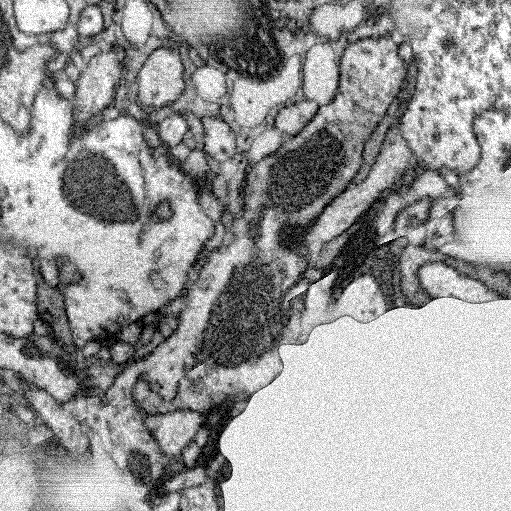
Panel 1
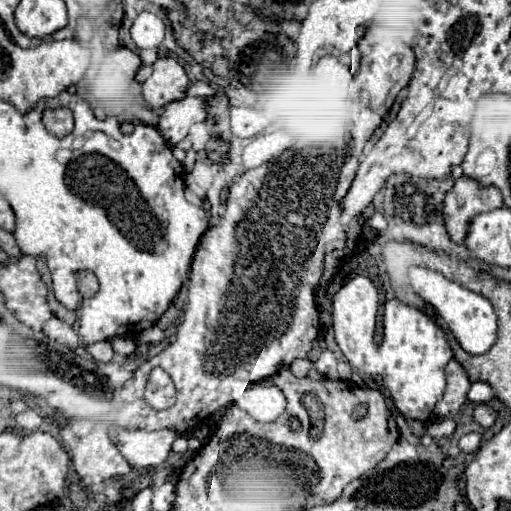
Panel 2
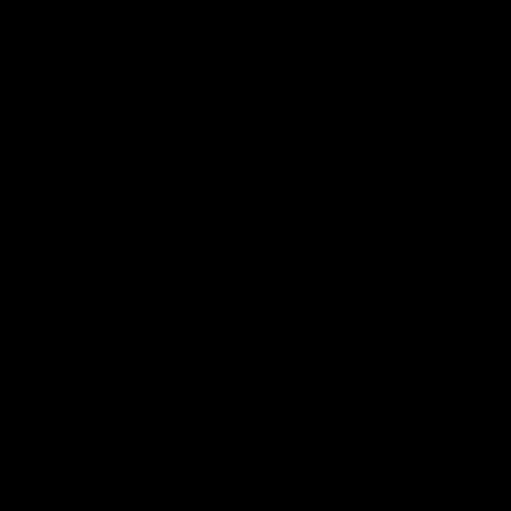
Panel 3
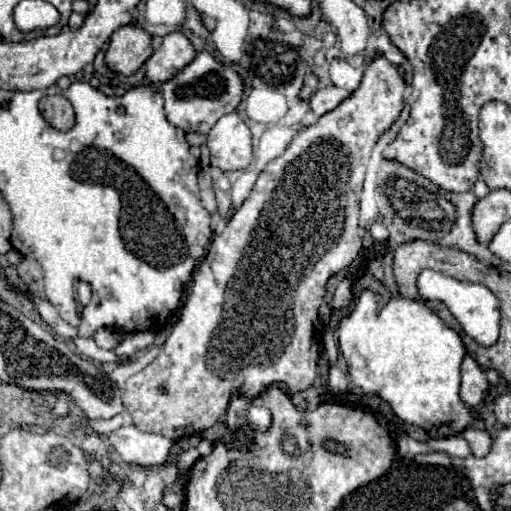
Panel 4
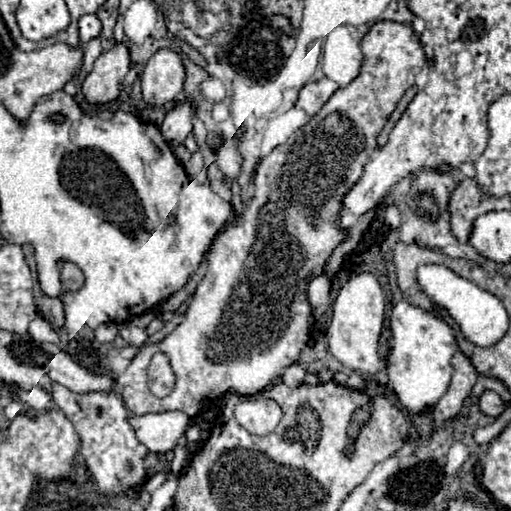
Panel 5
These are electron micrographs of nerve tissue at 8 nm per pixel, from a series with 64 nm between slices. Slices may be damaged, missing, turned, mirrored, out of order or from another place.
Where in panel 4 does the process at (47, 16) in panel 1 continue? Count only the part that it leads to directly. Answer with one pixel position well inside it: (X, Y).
(31, 16)

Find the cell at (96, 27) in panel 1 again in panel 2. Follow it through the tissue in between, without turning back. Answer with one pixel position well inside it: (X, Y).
(84, 29)

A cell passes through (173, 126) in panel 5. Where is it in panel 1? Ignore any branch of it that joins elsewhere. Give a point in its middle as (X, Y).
(172, 131)

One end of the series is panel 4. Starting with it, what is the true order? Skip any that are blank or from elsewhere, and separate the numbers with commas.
4, 2, 5, 1

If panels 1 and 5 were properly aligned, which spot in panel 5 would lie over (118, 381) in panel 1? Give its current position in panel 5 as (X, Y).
(131, 367)

